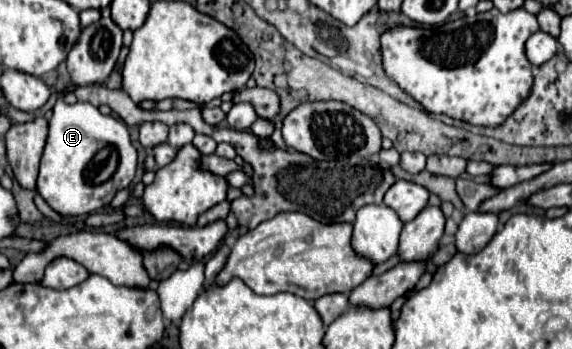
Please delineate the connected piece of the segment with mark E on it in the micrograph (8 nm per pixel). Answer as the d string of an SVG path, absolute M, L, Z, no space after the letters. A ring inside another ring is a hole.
M73 88L58 92L37 179L37 193L65 217L89 215L109 205L117 191L131 185L137 171L137 151L131 145L127 125L121 119L103 115L91 103L77 101L75 105L67 105L64 96Z

